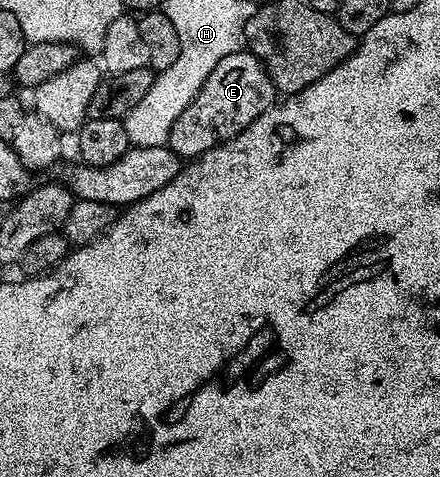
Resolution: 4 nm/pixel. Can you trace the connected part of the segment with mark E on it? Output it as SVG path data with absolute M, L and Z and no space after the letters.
M242 49L223 57L215 69L211 69L211 77L203 81L195 101L179 113L179 121L171 125L168 146L180 155L182 160L192 161L198 155L207 153L213 147L235 138L255 117L263 114L273 106L279 92L273 86L271 77L262 63L248 49Z

